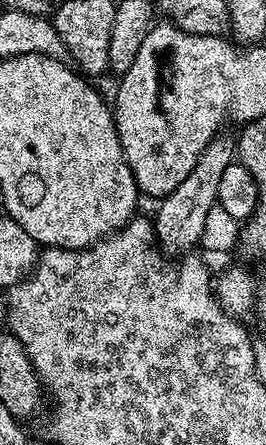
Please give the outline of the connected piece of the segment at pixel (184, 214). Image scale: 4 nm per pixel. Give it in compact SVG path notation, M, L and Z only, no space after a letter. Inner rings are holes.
M217 136L212 139L206 152L198 156L198 164L194 164L190 176L186 176L186 180L182 180L182 184L178 184L178 188L174 188L174 192L167 194L159 203L160 211L157 212L156 218L154 217L154 229L159 249L165 255L183 255L185 252L195 251L192 249L201 245L200 237L205 227L206 216L209 215L212 206L217 205L218 184L222 181L225 169L230 168L230 164L238 158L237 143L224 137Z

